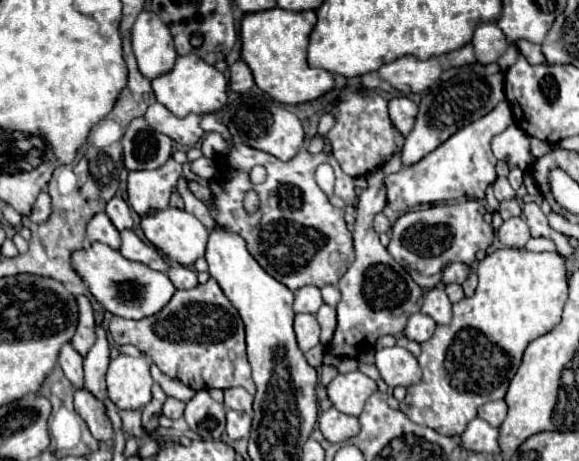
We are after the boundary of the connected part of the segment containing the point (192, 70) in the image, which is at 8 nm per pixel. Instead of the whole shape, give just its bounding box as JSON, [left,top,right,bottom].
[152,55,228,117]

